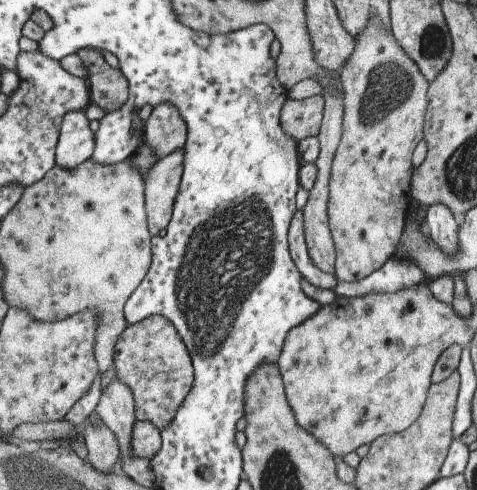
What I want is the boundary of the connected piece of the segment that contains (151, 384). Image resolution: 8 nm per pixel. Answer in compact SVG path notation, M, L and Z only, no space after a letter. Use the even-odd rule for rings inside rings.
M155 315L154 317L145 318L139 323L128 324L116 343L113 365L116 367L115 377L124 381L124 384L127 384L132 389L135 420L148 421L160 432L167 429L185 398L191 393L195 381L191 354L172 322L163 316Z

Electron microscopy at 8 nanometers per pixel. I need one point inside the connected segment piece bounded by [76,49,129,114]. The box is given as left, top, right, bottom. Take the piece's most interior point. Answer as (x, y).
(109, 88)

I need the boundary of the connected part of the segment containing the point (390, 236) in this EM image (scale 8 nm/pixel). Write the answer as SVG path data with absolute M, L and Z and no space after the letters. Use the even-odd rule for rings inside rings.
M373 21L356 38L354 45L350 58L339 72L343 86L343 125L328 181L327 215L337 252L334 275L338 282L366 278L397 252L412 202L409 196L409 182L414 170L412 152L423 139L425 110L429 101L429 81L396 42L390 26L382 29L377 21Z

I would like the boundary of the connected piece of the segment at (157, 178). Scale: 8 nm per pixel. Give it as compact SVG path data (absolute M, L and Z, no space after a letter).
M183 149L156 161L143 178L145 180L145 213L152 238L166 228L183 173Z

